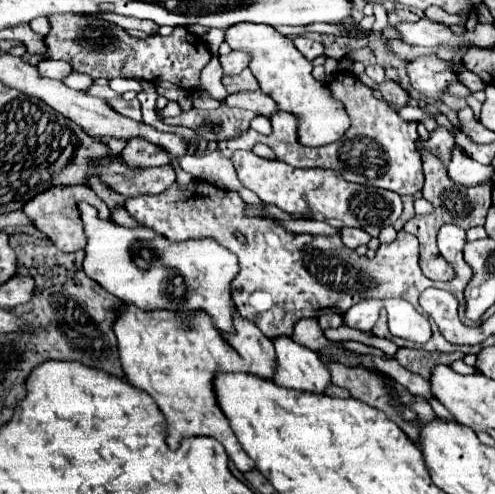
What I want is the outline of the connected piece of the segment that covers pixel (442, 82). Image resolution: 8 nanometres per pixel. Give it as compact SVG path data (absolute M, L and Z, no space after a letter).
M426 55L412 61L408 65L408 77L412 87L432 101L440 101L444 89L452 81L458 81L452 73L452 63L440 61L436 55Z

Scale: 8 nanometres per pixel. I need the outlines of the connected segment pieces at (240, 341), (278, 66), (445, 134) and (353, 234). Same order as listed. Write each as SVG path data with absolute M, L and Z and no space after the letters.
M126 305L126 311L114 323L126 379L140 391L148 393L166 415L168 447L172 447L172 451L180 447L180 439L188 439L192 435L214 437L224 445L226 455L234 461L236 469L240 473L248 473L254 469L254 463L242 451L226 415L220 411L214 393L214 377L216 373L244 372L272 381L276 373L276 351L272 347L272 339L240 315L234 315L234 333L228 335L214 329L212 319L204 315L204 311L196 311L192 317L194 329L186 329L184 323L184 315L176 315L172 311L146 313L134 305Z
M238 23L226 31L226 43L232 49L252 55L250 71L260 83L260 89L276 101L278 111L294 113L298 117L298 139L302 145L320 147L338 141L350 127L344 105L332 99L330 87L312 77L312 63L306 61L294 47L292 39L280 35L270 25Z
M438 127L434 133L430 133L428 141L422 141L422 145L428 151L436 153L442 159L442 163L448 163L450 161L450 151L454 147L454 137L452 137L448 127Z
M342 227L340 237L342 237L342 243L350 249L356 249L358 245L366 245L370 241L370 235L366 231L354 229L354 227Z

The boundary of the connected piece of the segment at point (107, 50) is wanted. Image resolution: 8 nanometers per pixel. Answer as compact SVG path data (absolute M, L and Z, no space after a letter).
M76 15L76 17L50 17L50 25L52 25L52 29L46 35L46 47L48 47L46 57L48 59L62 59L62 61L70 63L74 71L88 73L94 79L98 79L98 77L104 77L104 79L142 77L144 81L150 81L150 83L172 81L178 87L192 93L192 91L200 89L200 71L212 59L206 41L200 35L194 35L182 27L174 27L174 33L168 37L150 35L148 39L136 39L136 37L130 37L122 27L106 23L102 19L94 19L94 17L80 17L80 15Z

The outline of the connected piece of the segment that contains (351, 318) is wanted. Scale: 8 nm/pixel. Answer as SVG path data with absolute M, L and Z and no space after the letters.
M364 299L344 313L344 325L358 331L370 331L378 319L380 309L382 309L380 299Z

